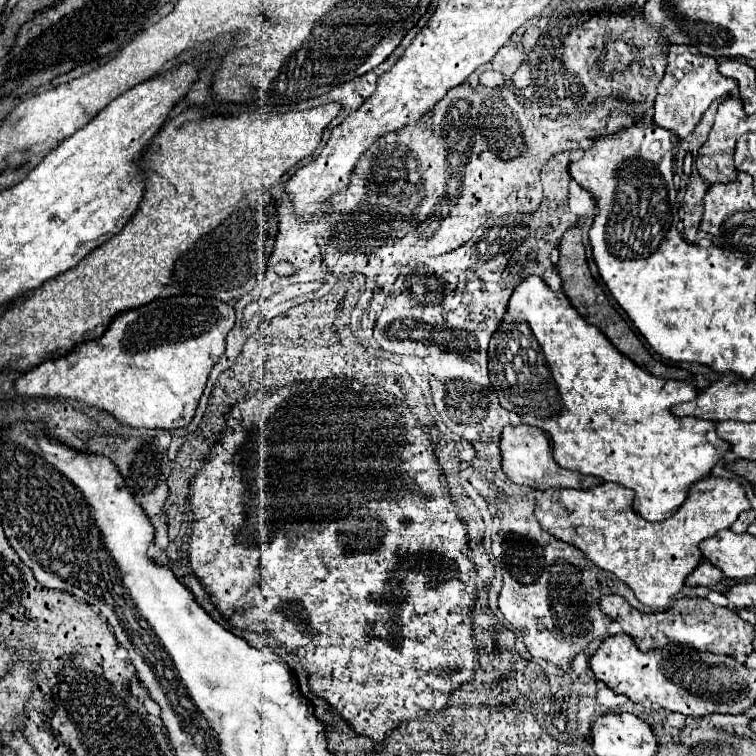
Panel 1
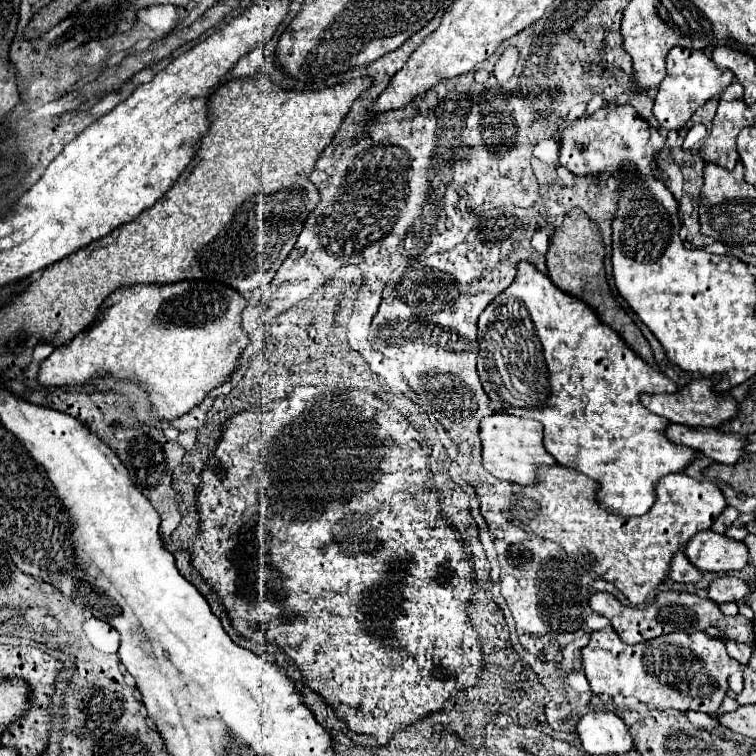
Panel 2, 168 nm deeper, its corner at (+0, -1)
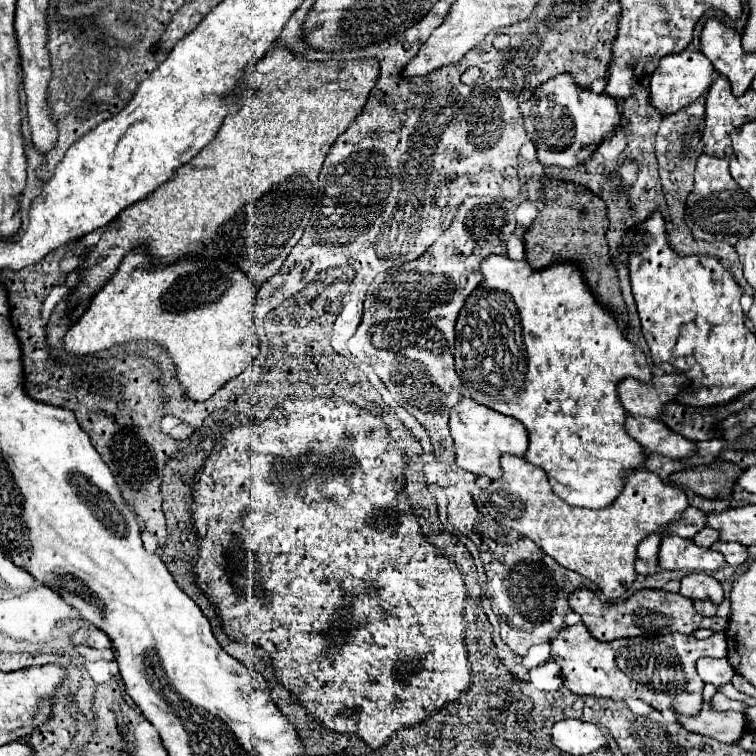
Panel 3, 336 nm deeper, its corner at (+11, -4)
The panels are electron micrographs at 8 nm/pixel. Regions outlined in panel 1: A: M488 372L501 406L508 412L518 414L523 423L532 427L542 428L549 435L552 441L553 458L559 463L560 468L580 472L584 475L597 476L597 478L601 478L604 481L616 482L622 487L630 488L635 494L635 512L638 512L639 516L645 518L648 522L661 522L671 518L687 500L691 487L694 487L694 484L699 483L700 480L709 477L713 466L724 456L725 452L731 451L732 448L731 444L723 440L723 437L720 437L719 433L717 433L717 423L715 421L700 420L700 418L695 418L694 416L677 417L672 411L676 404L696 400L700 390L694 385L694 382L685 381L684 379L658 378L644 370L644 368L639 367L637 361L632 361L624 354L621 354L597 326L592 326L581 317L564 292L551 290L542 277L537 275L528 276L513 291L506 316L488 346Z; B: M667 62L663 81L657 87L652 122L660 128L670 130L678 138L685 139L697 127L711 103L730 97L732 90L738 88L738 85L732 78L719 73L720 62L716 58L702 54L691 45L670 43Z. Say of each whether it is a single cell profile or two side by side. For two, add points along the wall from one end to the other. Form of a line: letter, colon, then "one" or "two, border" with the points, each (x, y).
A: one
B: one

